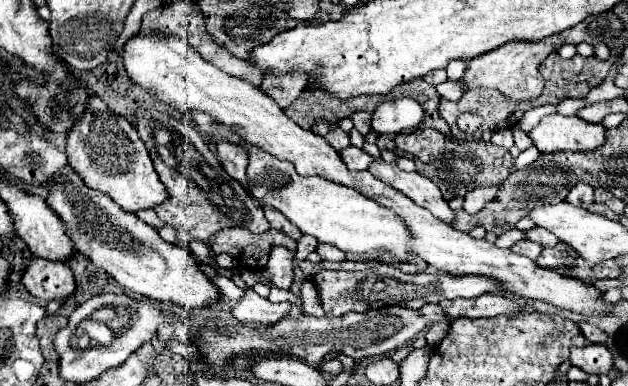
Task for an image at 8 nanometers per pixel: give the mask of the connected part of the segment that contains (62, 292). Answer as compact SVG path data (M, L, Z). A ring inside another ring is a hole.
M38 256L28 258L22 284L32 296L42 300L66 298L76 288L74 274L68 264L60 264L60 260L40 260Z

